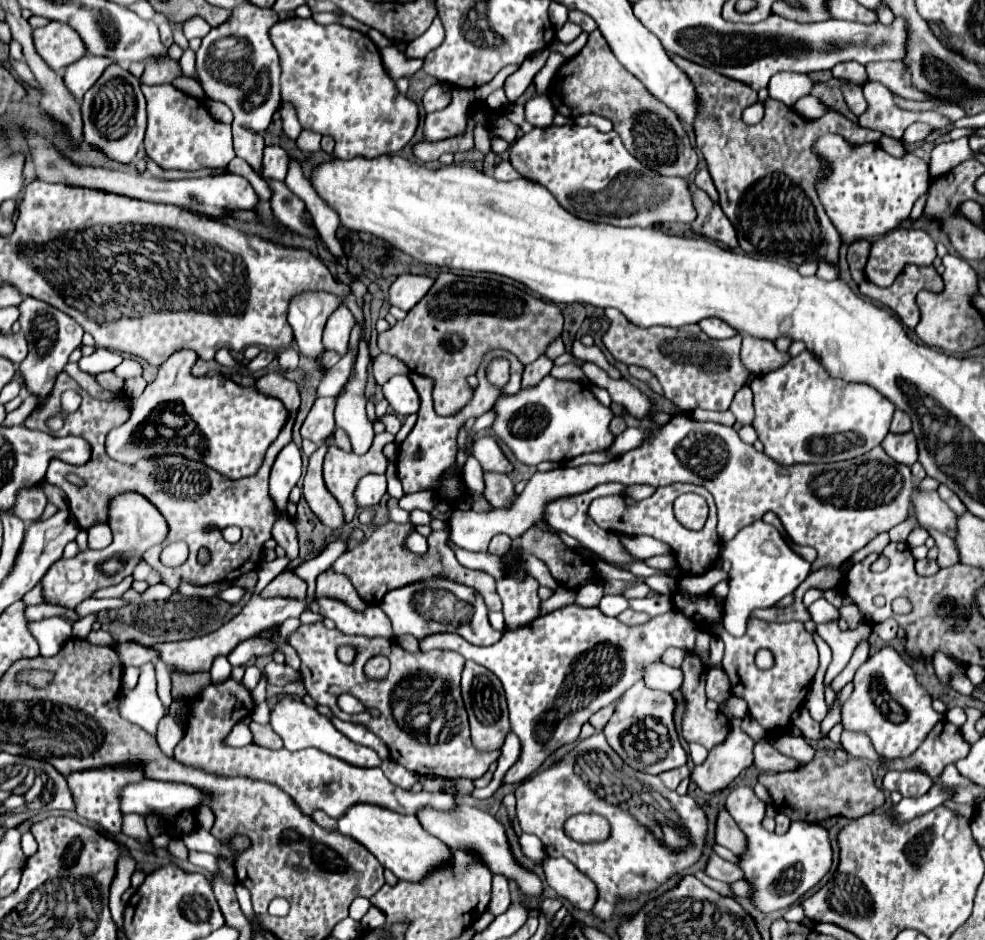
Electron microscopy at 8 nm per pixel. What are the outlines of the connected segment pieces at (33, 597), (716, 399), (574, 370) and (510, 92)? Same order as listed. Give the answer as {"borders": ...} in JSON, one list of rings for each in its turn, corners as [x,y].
{"borders":[[[[41,582],[33,588],[33,590],[29,590],[25,596],[23,596],[23,602],[27,604],[27,606],[31,606],[31,604],[43,604],[45,600],[43,600],[43,588],[41,588]]],[[[605,308],[605,318],[609,320],[609,328],[603,334],[603,344],[613,358],[627,366],[635,364],[649,368],[659,378],[665,398],[681,412],[693,412],[695,408],[725,412],[729,410],[737,390],[747,386],[747,380],[751,380],[751,372],[743,368],[743,362],[739,362],[739,334],[727,340],[713,340],[697,324],[683,328],[639,328],[615,308]]],[[[565,364],[565,366],[553,366],[551,376],[557,380],[577,380],[585,382],[585,374],[577,364]]],[[[547,48],[541,50],[541,52],[537,52],[537,54],[533,54],[531,58],[527,58],[527,60],[521,64],[521,68],[519,68],[515,74],[511,74],[511,76],[505,80],[505,86],[503,86],[503,88],[505,88],[505,92],[507,92],[509,102],[515,102],[515,100],[527,90],[527,86],[533,82],[533,76],[537,74],[537,70],[543,68],[547,56],[549,56],[549,50],[547,50]]]]}

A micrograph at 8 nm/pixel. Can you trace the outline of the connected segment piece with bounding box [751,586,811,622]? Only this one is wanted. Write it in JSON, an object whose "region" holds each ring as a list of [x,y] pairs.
{"region":[[[799,586],[793,592],[793,604],[785,606],[785,608],[765,608],[765,610],[755,610],[751,616],[753,618],[761,618],[767,622],[791,622],[791,620],[799,620],[799,622],[807,622],[811,620],[811,614],[807,610],[807,606],[803,604],[803,594],[805,594],[805,586]]]}

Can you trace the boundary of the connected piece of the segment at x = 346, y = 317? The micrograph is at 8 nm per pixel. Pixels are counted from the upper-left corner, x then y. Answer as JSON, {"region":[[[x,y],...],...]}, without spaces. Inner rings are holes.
{"region":[[[337,308],[331,316],[331,336],[323,336],[323,346],[345,356],[353,324],[355,324],[353,314],[347,308]]]}

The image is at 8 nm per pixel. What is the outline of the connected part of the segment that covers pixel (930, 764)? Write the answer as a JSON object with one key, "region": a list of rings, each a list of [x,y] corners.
{"region":[[[941,720],[927,740],[907,758],[889,760],[887,770],[919,770],[929,778],[937,778],[947,764],[955,764],[969,752],[969,744],[963,740],[961,730],[949,720]]]}

